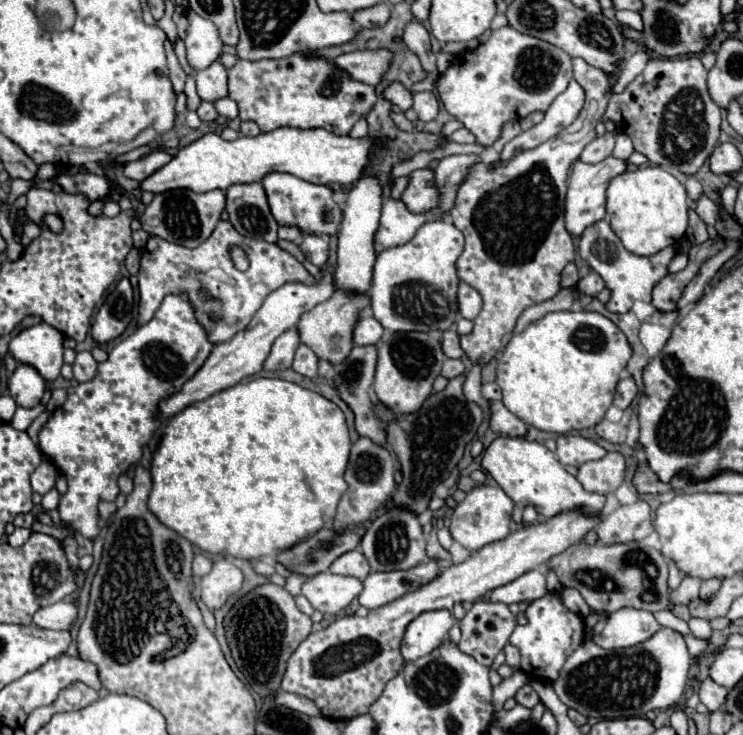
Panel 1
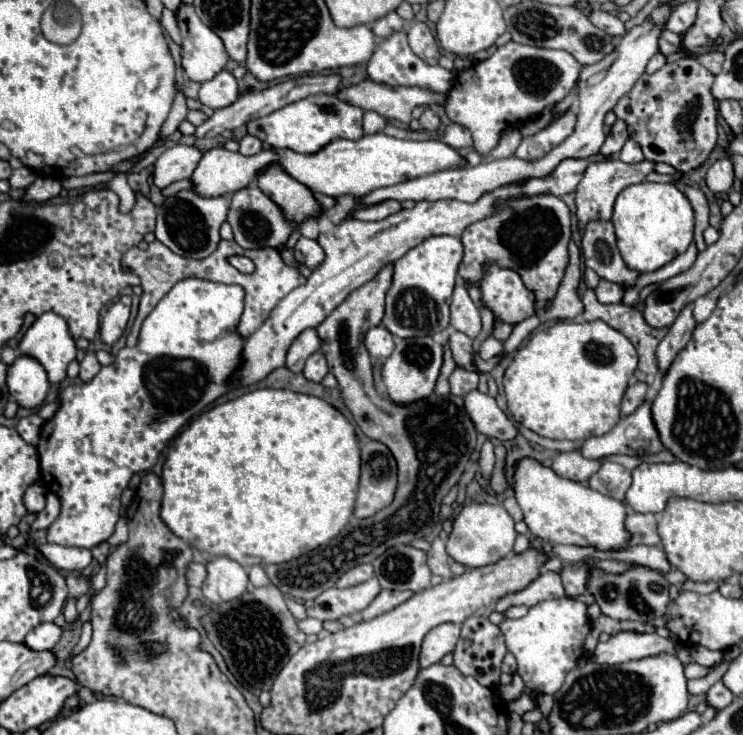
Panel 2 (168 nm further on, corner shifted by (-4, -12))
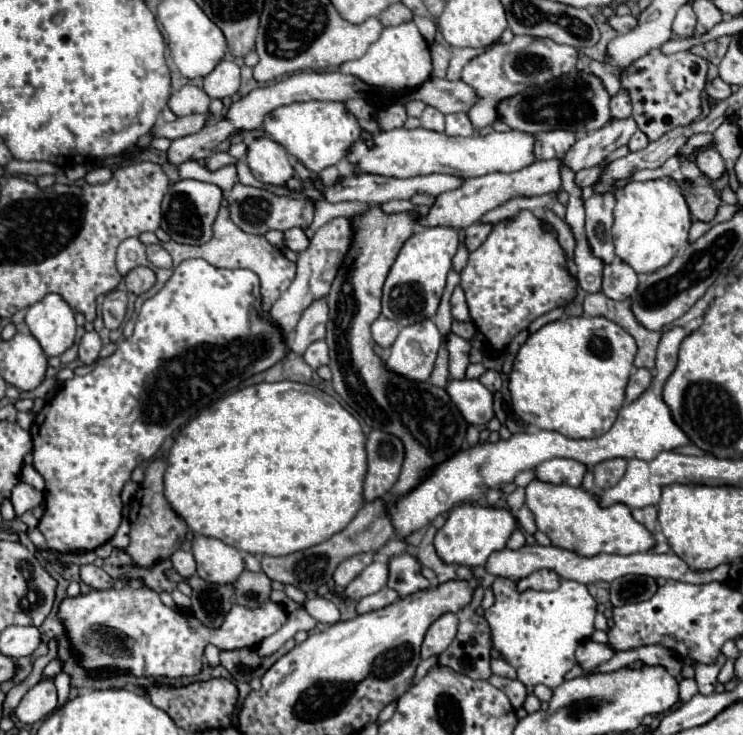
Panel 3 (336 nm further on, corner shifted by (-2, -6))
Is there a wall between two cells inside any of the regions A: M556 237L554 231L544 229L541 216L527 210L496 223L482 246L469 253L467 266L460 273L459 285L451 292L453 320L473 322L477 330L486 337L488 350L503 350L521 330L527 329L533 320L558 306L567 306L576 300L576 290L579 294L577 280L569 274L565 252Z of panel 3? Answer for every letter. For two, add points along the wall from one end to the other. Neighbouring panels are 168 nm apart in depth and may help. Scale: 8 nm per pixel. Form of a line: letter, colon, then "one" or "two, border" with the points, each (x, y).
A: two, border (459, 284), (465, 296), (469, 315), (473, 321)

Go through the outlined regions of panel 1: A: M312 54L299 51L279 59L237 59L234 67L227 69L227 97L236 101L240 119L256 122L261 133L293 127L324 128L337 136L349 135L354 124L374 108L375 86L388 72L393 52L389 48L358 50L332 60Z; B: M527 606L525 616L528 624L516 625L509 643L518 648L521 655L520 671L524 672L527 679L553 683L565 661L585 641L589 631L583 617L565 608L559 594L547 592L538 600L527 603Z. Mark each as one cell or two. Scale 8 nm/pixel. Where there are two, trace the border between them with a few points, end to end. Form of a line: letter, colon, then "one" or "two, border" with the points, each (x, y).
A: two, border (332, 60), (335, 66), (344, 70), (353, 79), (358, 79), (374, 86)
B: one

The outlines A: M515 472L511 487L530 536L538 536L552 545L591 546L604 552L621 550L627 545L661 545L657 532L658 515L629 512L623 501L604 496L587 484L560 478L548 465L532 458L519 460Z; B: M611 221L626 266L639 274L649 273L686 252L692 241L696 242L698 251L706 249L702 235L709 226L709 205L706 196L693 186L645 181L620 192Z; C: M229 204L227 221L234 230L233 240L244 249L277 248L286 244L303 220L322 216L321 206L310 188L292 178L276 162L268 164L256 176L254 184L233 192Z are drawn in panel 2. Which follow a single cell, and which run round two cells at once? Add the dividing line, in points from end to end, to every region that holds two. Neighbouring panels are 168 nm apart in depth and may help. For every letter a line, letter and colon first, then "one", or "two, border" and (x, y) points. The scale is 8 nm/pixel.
A: two, border (628, 511), (624, 525), (629, 531), (629, 544)
B: two, border (680, 186), (680, 190), (688, 200), (693, 211), (694, 240)
C: two, border (254, 184), (269, 196), (285, 215), (298, 223)

